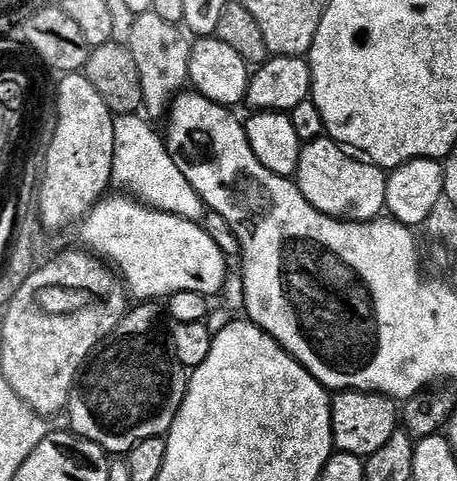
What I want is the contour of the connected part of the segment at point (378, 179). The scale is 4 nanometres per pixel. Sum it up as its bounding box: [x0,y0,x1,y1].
[294,135,388,221]

